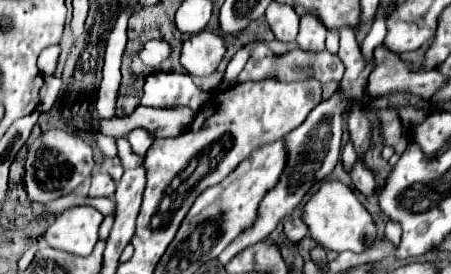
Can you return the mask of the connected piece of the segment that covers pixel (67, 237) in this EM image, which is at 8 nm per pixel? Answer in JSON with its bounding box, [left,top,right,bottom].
[44,207,104,255]

